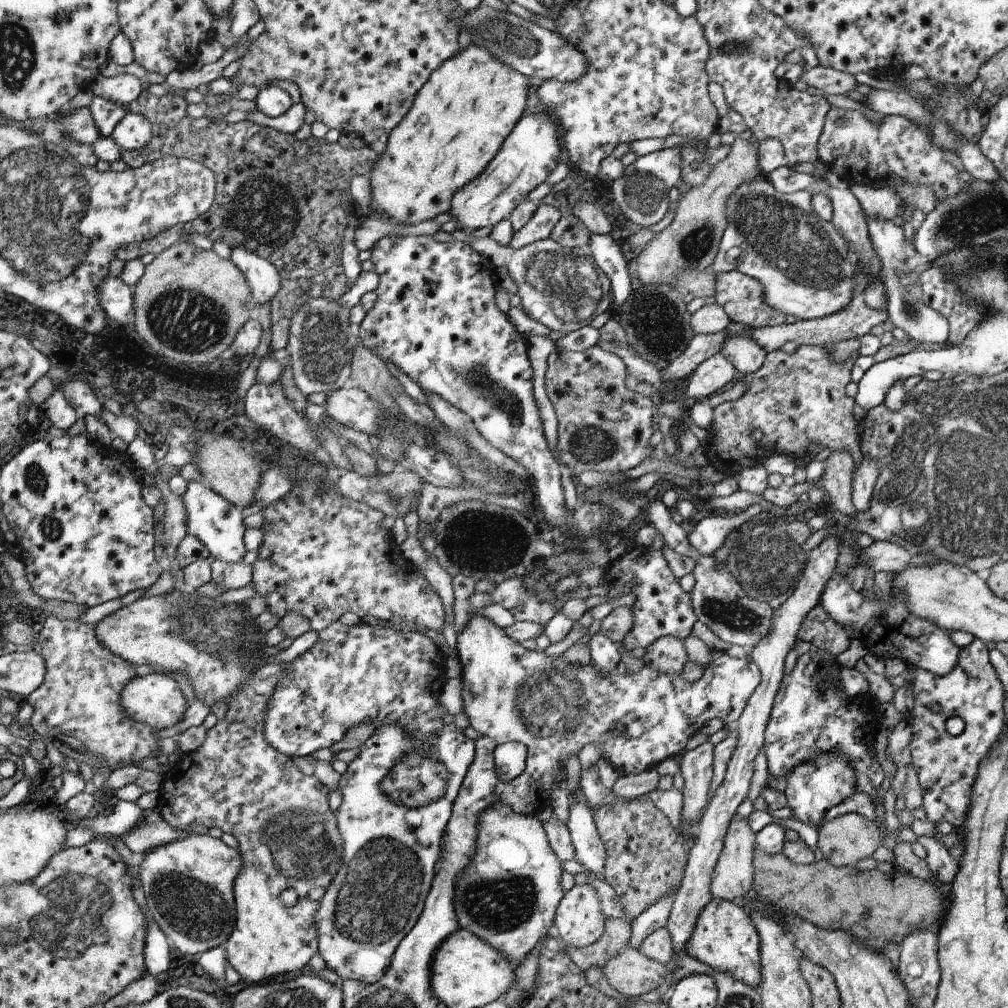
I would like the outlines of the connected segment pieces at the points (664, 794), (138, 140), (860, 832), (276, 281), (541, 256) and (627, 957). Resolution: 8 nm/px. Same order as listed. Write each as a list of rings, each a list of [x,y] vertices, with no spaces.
[[[657,787],[652,792],[648,792],[648,794],[638,796],[637,799],[642,802],[644,800],[652,802],[670,820],[672,826],[680,834],[682,830],[682,811],[684,809],[684,794],[682,794],[682,790],[679,791],[674,787],[671,790],[662,790]]]
[[[128,111],[120,123],[116,124],[111,136],[121,150],[142,150],[150,144],[153,136],[152,123],[153,119],[148,115]]]
[[[857,813],[838,816],[819,829],[817,847],[834,866],[856,867],[860,860],[872,857],[881,846],[881,830]]]
[[[244,246],[231,249],[229,260],[249,279],[249,287],[252,288],[252,295],[258,300],[259,306],[272,302],[283,285],[281,272],[276,272],[277,267],[268,259],[246,250]]]
[[[455,220],[443,224],[440,231],[452,234],[454,241],[468,244],[492,263],[506,266],[508,274],[518,286],[517,295],[522,301],[522,312],[550,331],[566,335],[591,325],[598,315],[613,308],[610,280],[600,273],[596,261],[586,256],[581,248],[562,247],[549,237],[515,250],[510,246],[500,246],[491,237],[474,238],[472,231],[458,228]]]
[[[631,945],[626,946],[602,968],[608,983],[626,997],[636,997],[656,990],[666,978],[669,965],[664,965],[640,953]]]

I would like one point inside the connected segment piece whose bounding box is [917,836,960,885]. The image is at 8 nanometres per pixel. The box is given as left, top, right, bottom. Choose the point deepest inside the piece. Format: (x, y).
(942, 864)

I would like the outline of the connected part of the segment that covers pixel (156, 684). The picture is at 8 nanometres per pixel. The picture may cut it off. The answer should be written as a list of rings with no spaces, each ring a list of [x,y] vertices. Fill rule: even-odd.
[[[162,673],[148,674],[148,676],[138,676],[121,694],[122,703],[126,708],[126,713],[138,722],[148,724],[148,726],[156,727],[158,731],[165,728],[174,727],[174,724],[182,718],[182,714],[186,712],[186,700],[178,688],[178,684]]]

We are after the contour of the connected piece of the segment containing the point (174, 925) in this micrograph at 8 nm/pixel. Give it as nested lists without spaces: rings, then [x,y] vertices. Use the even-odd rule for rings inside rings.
[[[189,833],[186,838],[182,840],[176,840],[172,844],[166,844],[166,846],[158,846],[154,850],[150,850],[148,854],[141,856],[137,860],[139,866],[139,883],[144,890],[146,904],[148,908],[148,915],[160,926],[160,930],[167,937],[167,941],[171,947],[177,948],[182,955],[196,955],[200,952],[206,951],[218,947],[223,943],[229,941],[233,932],[236,930],[237,925],[237,910],[236,910],[236,880],[241,876],[243,869],[245,868],[245,860],[243,859],[242,852],[238,848],[230,848],[222,842],[222,840],[216,840],[209,834],[192,834]]]

